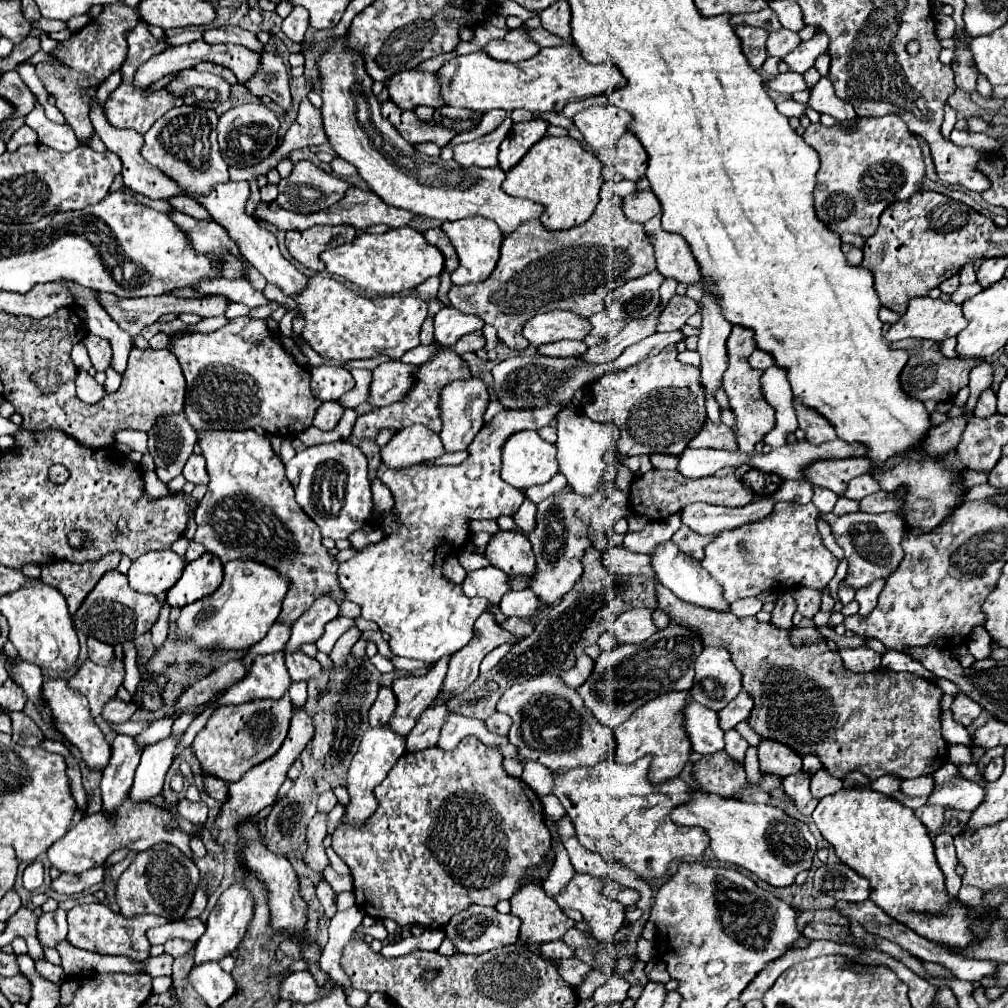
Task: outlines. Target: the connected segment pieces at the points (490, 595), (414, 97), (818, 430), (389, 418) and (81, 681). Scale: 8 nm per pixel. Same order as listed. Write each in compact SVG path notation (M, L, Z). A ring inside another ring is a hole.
M496 566L480 568L470 572L462 582L462 590L466 596L484 596L489 606L499 606L502 596L510 590L508 576Z
M416 70L400 72L388 82L390 100L402 108L414 108L418 104L440 108L440 96L436 94L436 74L424 74Z
M796 398L792 400L794 410L796 410L796 418L800 428L806 432L806 440L812 444L822 444L828 440L836 438L836 430L830 422L826 422L826 418L822 414L818 414L814 408L804 406L802 402L798 402Z
M452 350L440 352L438 358L432 358L426 364L420 366L420 370L416 372L416 386L412 388L412 394L408 394L408 398L404 398L404 402L392 404L390 410L388 410L388 406L384 406L384 408L376 408L374 412L358 416L354 430L352 430L352 436L356 436L358 440L376 438L376 434L382 428L390 428L392 432L400 432L400 430L404 430L406 426L412 426L412 424L422 424L422 426L430 428L432 432L440 434L440 430L442 430L440 392L446 384L450 384L454 380L468 380L468 376L470 376L470 368L456 352L452 352Z
M88 660L78 668L74 676L68 678L68 686L82 692L90 702L92 716L98 716L102 712L104 702L108 702L108 698L114 698L122 680L124 664L120 660L114 660L108 666L98 666Z

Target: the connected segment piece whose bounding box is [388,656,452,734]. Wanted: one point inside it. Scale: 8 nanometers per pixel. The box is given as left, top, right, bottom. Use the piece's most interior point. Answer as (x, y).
(414, 693)

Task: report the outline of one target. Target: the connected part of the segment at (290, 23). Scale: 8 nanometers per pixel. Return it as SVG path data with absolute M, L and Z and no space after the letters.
M294 6L290 16L286 16L284 22L282 22L282 32L294 42L302 42L304 32L308 28L308 22L310 22L308 10L304 6Z

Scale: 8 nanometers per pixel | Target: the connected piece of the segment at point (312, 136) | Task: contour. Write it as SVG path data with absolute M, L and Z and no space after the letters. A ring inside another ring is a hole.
M302 98L296 120L288 128L288 132L282 140L282 146L276 148L264 162L260 162L260 166L230 168L230 178L232 180L250 180L254 176L266 174L270 168L276 168L276 164L282 158L286 158L292 150L304 148L304 146L320 146L320 144L326 144L326 142L328 142L328 136L324 134L320 110L316 106L312 106L308 98Z

